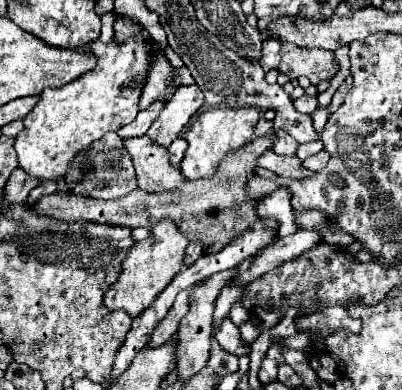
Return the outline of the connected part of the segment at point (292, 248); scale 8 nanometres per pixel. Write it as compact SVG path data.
M298 231L294 235L288 235L284 239L278 239L276 243L268 245L256 259L254 259L254 267L250 267L250 271L244 271L242 275L238 275L238 283L242 283L242 287L246 283L250 283L252 279L262 277L264 273L272 271L274 267L296 259L300 253L316 247L316 243L320 241L320 233L318 231Z

